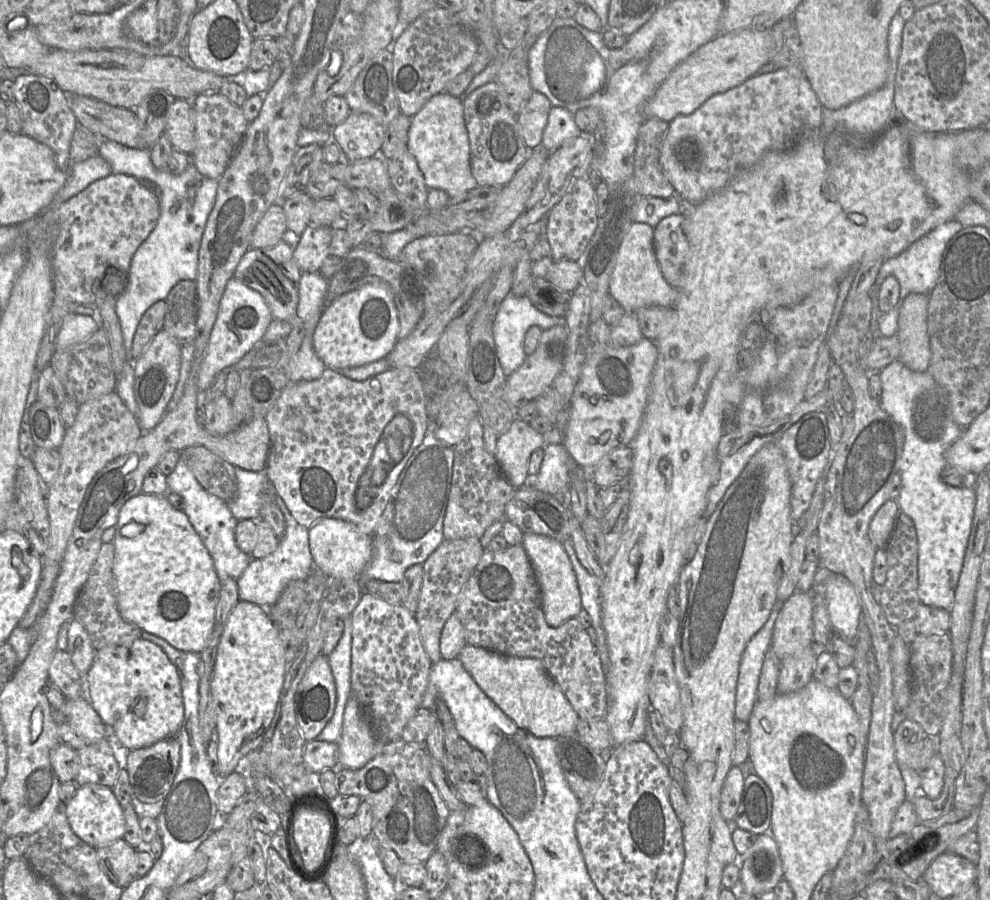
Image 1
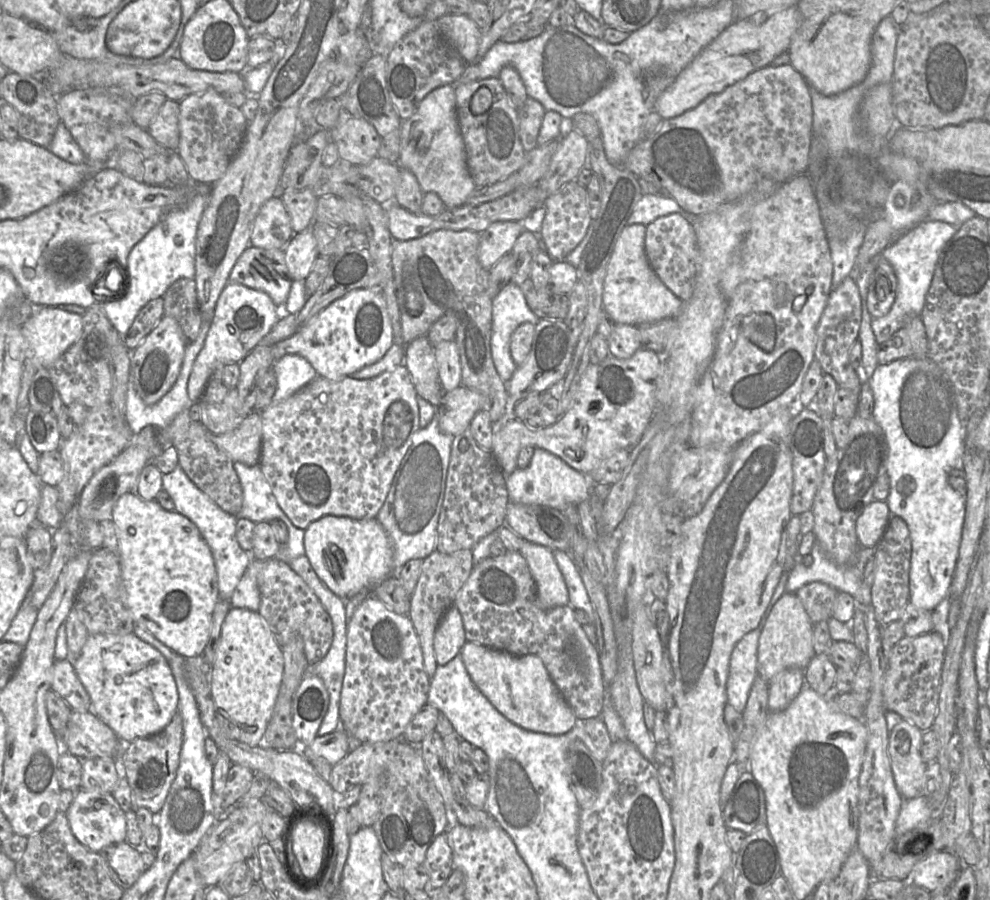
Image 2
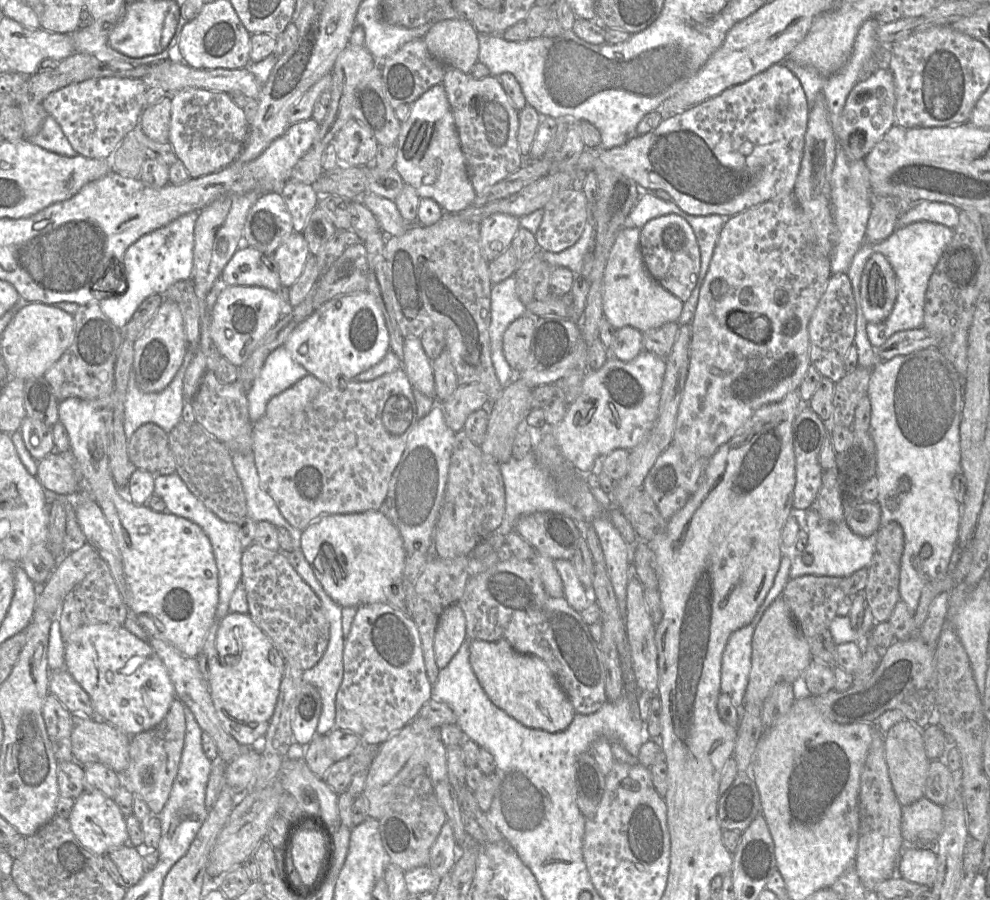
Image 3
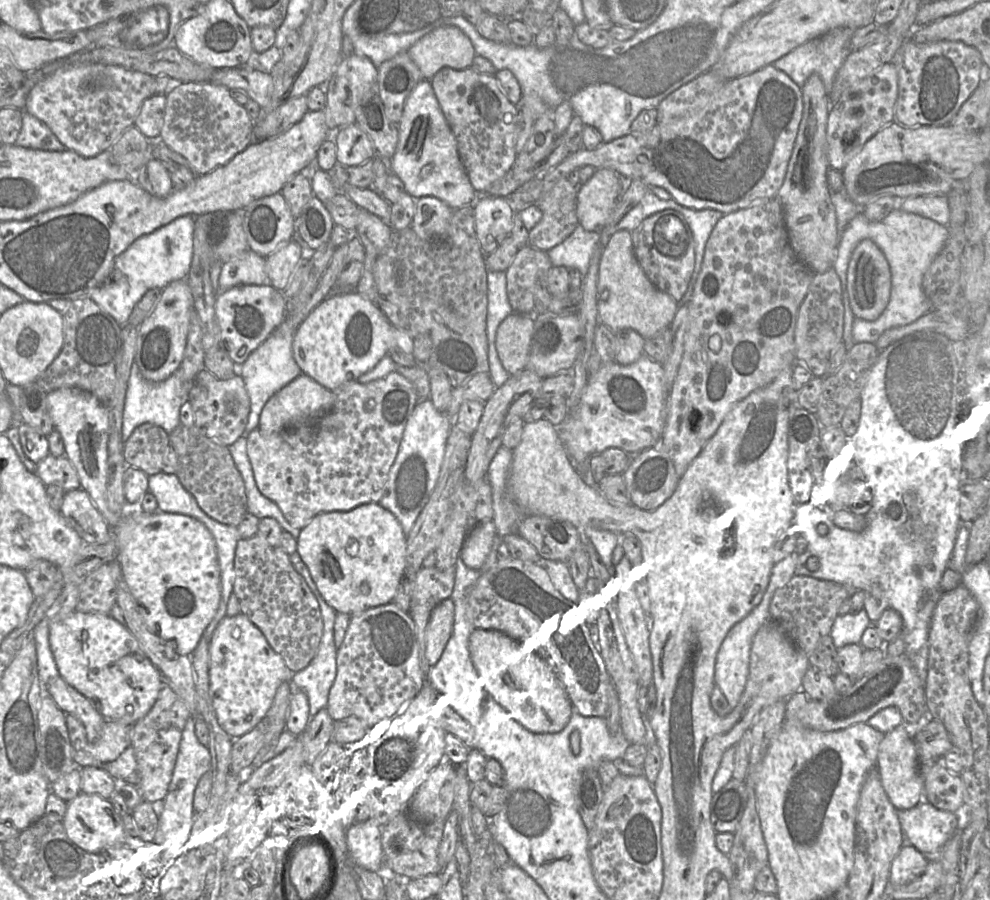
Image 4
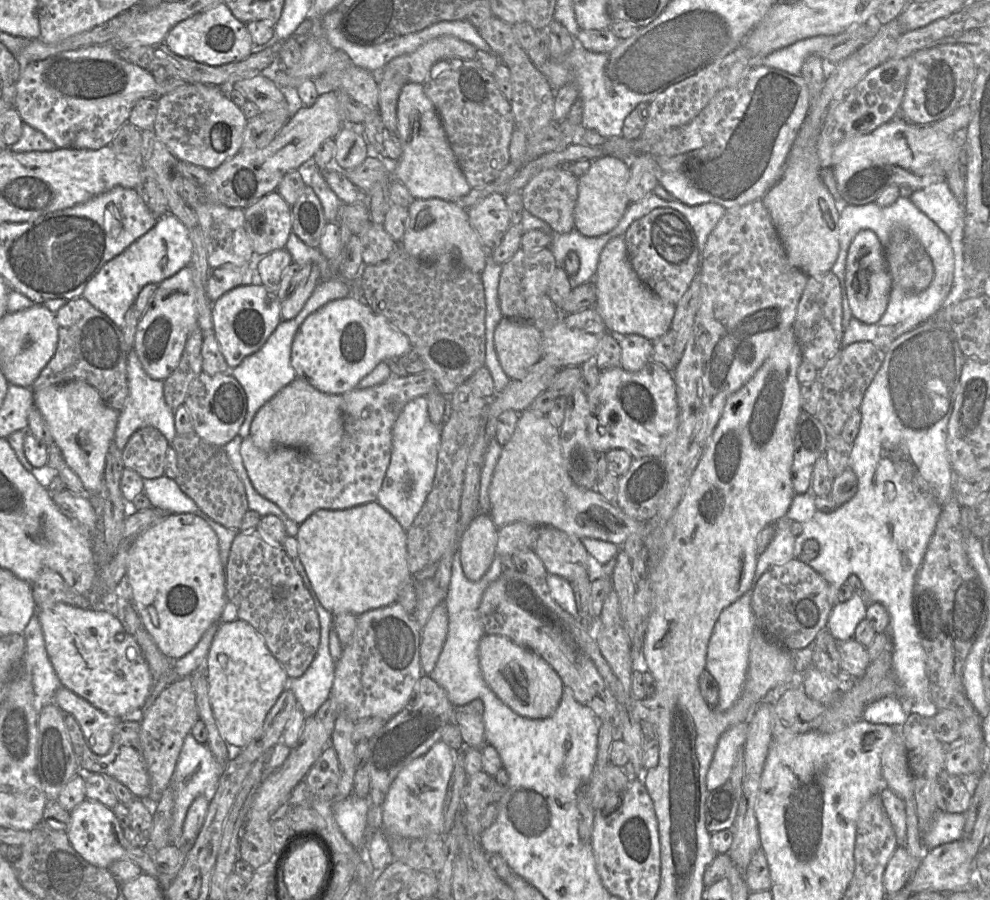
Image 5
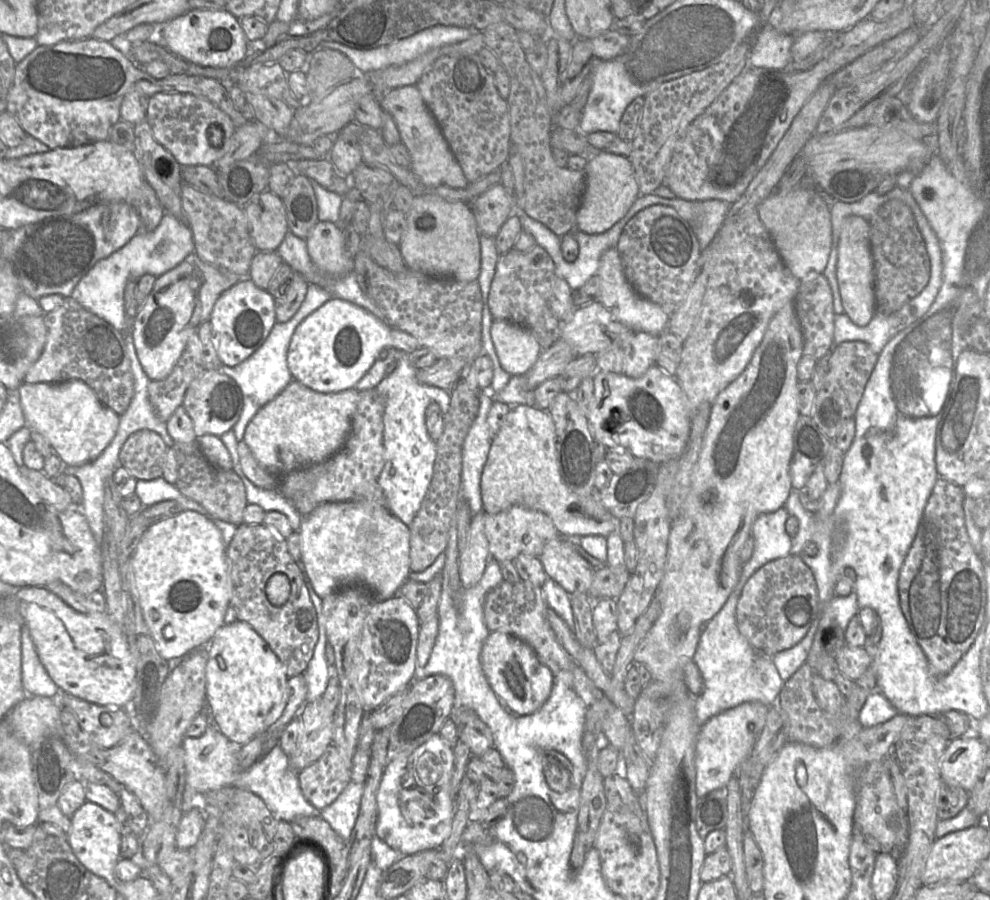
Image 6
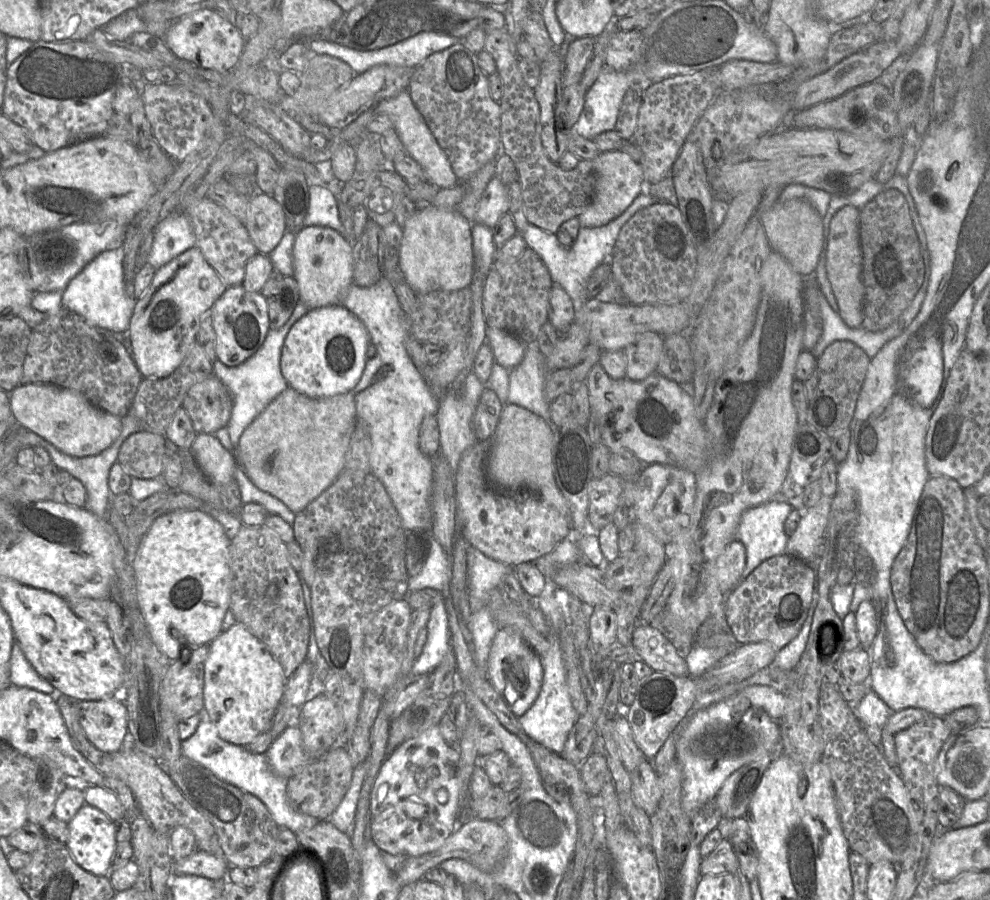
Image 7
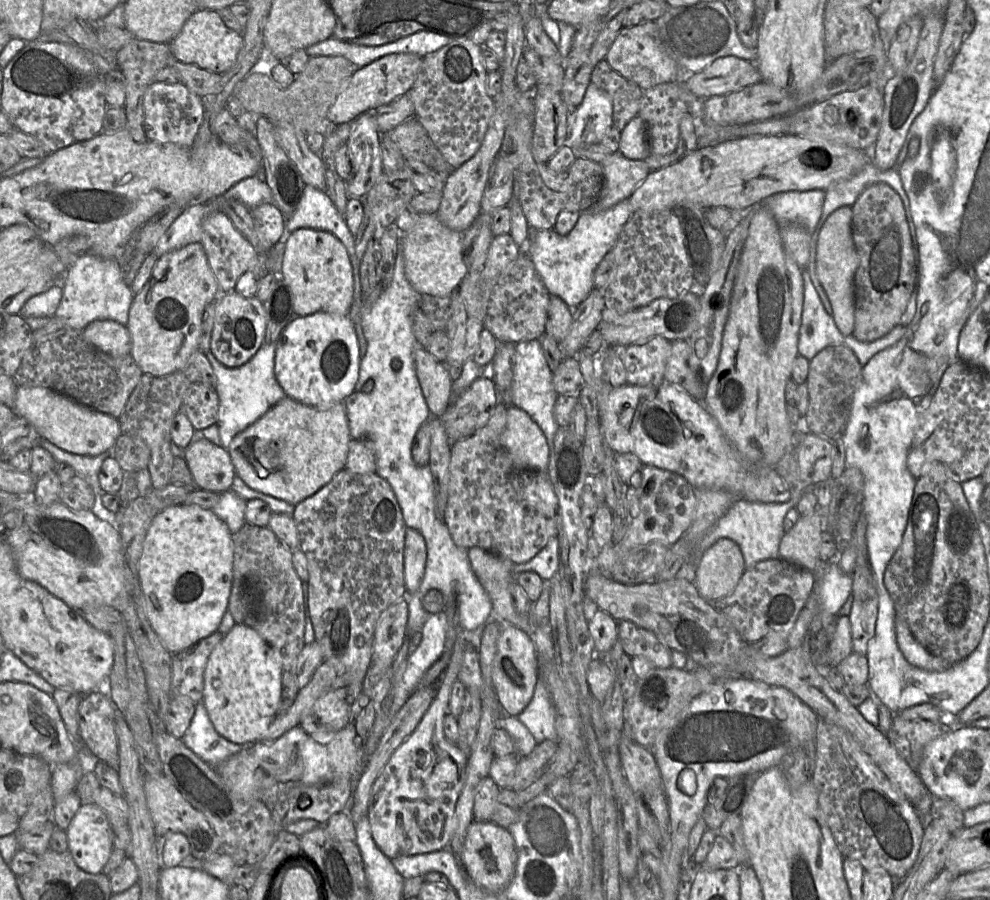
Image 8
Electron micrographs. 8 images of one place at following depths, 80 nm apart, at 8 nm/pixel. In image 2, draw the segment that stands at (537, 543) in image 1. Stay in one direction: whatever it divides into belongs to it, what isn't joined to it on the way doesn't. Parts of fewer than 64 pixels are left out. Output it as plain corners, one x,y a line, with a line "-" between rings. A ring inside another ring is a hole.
524,540
520,552
529,565
542,605
547,609
568,605
568,589
553,551

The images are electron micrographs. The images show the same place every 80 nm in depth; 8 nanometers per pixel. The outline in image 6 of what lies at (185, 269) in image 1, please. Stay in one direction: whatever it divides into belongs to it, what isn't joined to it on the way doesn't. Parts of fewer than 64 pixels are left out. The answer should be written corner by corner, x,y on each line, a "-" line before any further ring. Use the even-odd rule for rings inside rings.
165,213
155,230
139,232
125,246
98,261
78,282
70,298
104,319
116,330
122,331
124,289
128,280
137,280
144,274
159,277
175,268
193,252
195,252
194,238
189,226
175,216

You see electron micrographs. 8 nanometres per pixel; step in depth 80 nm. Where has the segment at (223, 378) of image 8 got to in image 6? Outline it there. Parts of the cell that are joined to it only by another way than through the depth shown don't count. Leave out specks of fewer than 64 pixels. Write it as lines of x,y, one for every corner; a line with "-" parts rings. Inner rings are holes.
310,284
304,301
289,321
275,323
262,345
242,363
235,367
226,365
220,367
219,370
222,373
236,381
243,394
243,409
238,421
232,428
238,443
243,440
246,427
256,413
294,380
288,368
287,352
297,326
331,298
333,296
324,288

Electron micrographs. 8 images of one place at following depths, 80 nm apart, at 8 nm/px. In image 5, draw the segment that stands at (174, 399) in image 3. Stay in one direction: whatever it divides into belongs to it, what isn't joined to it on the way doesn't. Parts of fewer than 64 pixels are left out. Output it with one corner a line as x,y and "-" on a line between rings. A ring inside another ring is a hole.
135,349
127,354
128,396
121,410
116,426
113,443
118,449
123,450
130,436
140,428
152,426
158,429
171,446
176,436
173,411
166,403
163,393
163,381
149,377
144,371

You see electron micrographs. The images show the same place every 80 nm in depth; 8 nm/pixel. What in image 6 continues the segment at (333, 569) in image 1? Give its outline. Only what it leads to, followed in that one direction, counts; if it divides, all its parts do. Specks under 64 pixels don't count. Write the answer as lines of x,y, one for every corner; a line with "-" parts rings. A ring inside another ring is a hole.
348,501
319,505
308,515
302,515
298,529
301,562
311,586
320,599
351,585
363,585
379,599
399,595
410,574
410,529
387,507
376,502

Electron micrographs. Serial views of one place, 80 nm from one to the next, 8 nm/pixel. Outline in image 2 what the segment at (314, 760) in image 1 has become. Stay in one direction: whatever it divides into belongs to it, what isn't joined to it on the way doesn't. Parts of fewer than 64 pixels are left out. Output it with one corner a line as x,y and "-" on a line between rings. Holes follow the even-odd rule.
338,728
332,733
318,735
308,746
302,746
300,751
306,757
323,757
334,766
350,752
349,736
343,728

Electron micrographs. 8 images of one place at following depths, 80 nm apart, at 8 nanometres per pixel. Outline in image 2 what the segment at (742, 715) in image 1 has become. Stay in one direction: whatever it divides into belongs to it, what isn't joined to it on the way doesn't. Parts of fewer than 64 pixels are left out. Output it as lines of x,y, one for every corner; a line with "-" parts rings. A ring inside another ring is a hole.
784,571
759,625
754,630
745,634
732,651
726,693
728,703
740,713
743,713
746,707
750,691
757,677
757,651
760,634
771,609
780,597
787,593
787,581
788,572

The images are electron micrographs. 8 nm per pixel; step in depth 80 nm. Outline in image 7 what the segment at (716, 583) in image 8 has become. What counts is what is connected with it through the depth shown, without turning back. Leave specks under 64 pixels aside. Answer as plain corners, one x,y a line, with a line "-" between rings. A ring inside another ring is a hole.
738,541
730,542
716,560
717,580
722,593
738,582
746,563
746,549

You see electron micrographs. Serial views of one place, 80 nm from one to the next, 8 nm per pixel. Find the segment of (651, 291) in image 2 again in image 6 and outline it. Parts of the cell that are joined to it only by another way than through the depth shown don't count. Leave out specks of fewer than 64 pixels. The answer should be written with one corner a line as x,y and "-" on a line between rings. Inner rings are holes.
617,246
607,249
602,254
597,274
600,277
600,296
598,301
611,312
615,319
633,332
646,332
660,336
667,331
672,312
668,312
644,298
632,287
625,277

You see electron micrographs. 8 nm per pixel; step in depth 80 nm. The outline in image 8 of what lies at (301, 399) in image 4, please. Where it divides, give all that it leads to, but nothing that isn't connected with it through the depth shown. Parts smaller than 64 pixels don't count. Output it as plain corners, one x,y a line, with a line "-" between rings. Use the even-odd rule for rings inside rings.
285,395
255,423
238,433
227,451
236,475
250,488
295,506
345,468
350,440
344,401
317,407

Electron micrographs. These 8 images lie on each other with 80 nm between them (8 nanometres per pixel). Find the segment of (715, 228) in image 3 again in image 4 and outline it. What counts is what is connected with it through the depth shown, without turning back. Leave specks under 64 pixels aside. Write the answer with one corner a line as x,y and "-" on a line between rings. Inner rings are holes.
675,203
671,206
670,210
679,212
689,224
693,238
694,238
694,251
695,251
695,266
692,277
688,284
688,289
679,303
686,303
691,297
692,291
694,289
694,283
698,279
698,275
701,271
702,262
705,253
705,247
707,241
711,235
711,232
723,213
714,209
702,209
694,210

